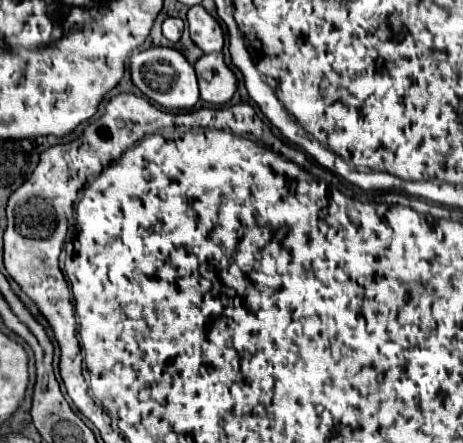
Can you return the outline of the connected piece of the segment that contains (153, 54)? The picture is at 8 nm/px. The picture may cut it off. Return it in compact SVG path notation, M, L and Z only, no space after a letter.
M151 46L145 52L131 56L131 78L135 86L163 108L193 108L199 102L195 68L189 60L171 46Z

